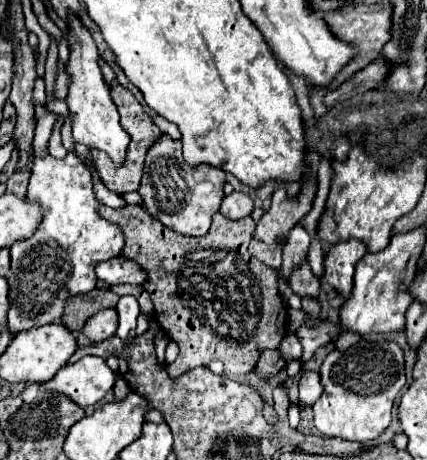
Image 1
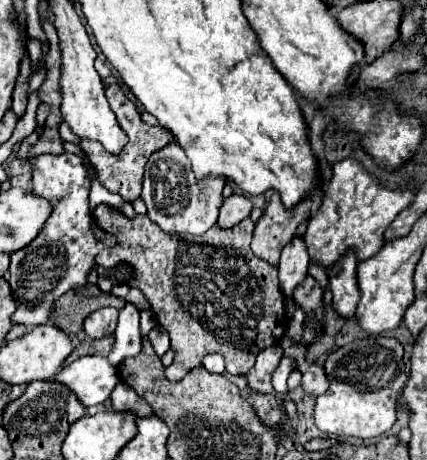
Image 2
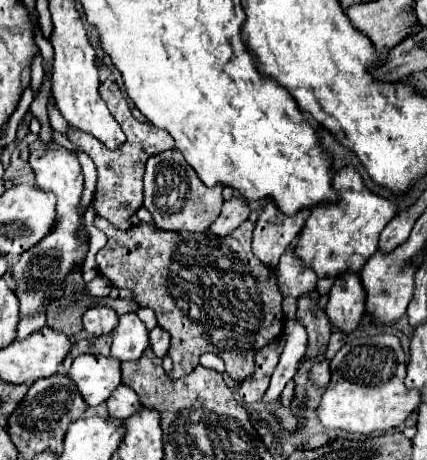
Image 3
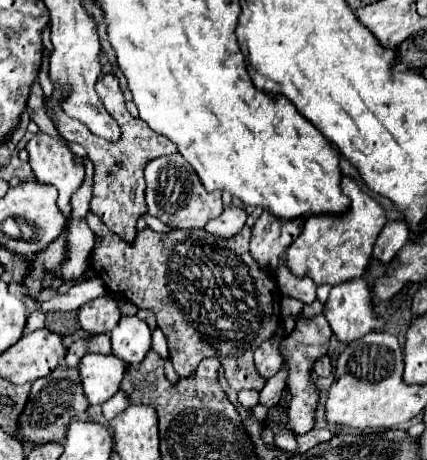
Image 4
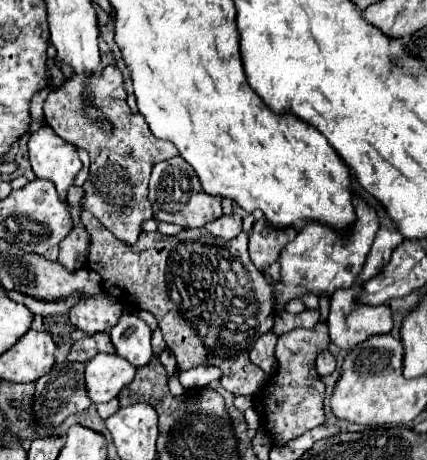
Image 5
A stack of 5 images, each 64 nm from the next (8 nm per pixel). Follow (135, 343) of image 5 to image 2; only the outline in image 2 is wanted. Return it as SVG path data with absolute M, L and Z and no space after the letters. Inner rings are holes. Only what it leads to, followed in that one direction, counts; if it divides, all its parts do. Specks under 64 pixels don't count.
M126 304L120 310L118 328L114 332L114 346L108 354L108 360L118 366L122 360L136 356L142 350L142 332L140 332L140 312L134 304Z

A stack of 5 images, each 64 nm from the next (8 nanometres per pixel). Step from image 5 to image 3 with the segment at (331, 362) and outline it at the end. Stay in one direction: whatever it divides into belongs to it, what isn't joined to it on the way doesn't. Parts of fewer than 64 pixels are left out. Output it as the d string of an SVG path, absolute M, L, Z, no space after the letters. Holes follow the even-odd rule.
M324 358L316 362L310 370L310 380L318 386L328 386L330 384L330 362Z

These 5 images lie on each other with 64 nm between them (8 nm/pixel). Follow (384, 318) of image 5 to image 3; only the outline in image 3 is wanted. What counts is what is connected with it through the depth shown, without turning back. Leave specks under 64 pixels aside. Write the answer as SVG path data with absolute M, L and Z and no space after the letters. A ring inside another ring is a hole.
M348 272L334 280L324 312L330 324L344 334L352 334L360 328L364 316L364 286L356 274Z

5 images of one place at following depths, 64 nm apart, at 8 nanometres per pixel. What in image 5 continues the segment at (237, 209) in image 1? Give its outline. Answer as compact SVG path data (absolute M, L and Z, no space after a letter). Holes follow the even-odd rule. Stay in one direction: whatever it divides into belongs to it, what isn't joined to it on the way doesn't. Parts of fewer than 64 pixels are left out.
M222 216L214 222L210 222L206 226L206 230L212 234L212 236L218 236L218 238L224 238L224 240L232 240L236 238L240 232L242 232L242 218L232 218L232 216Z

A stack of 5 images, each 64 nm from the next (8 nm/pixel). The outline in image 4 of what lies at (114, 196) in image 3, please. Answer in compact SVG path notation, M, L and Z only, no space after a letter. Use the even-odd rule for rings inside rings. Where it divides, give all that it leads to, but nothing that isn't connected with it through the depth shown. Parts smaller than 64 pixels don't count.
M104 74L96 82L96 92L98 92L104 108L118 122L118 126L122 130L120 140L112 142L110 150L108 150L108 140L92 136L92 132L84 124L80 124L78 120L72 120L64 110L60 110L60 88L56 88L54 94L50 96L50 110L52 110L52 122L54 122L56 130L62 134L62 138L68 142L76 142L76 144L84 146L88 152L88 158L94 164L94 186L92 186L90 212L100 216L102 222L114 234L122 236L122 240L132 242L136 238L136 232L138 232L136 230L138 218L142 218L148 212L146 202L144 202L144 190L146 190L144 168L154 158L174 154L176 144L172 144L168 138L156 134L156 132L152 132L152 128L148 128L148 124L144 124L144 120L130 116L118 84L120 82L114 74Z

